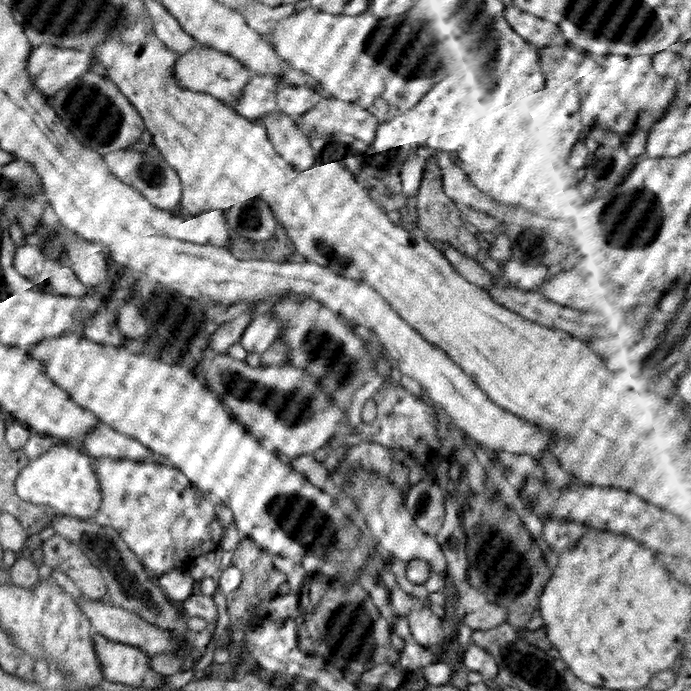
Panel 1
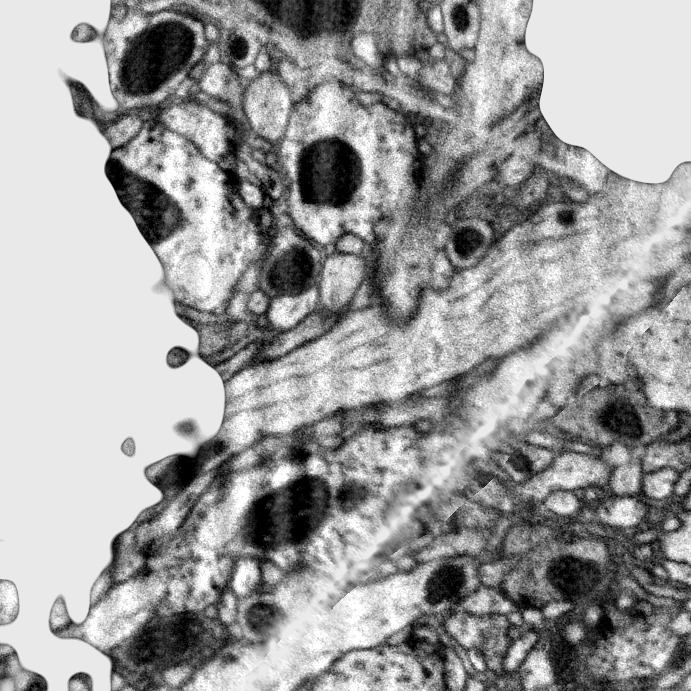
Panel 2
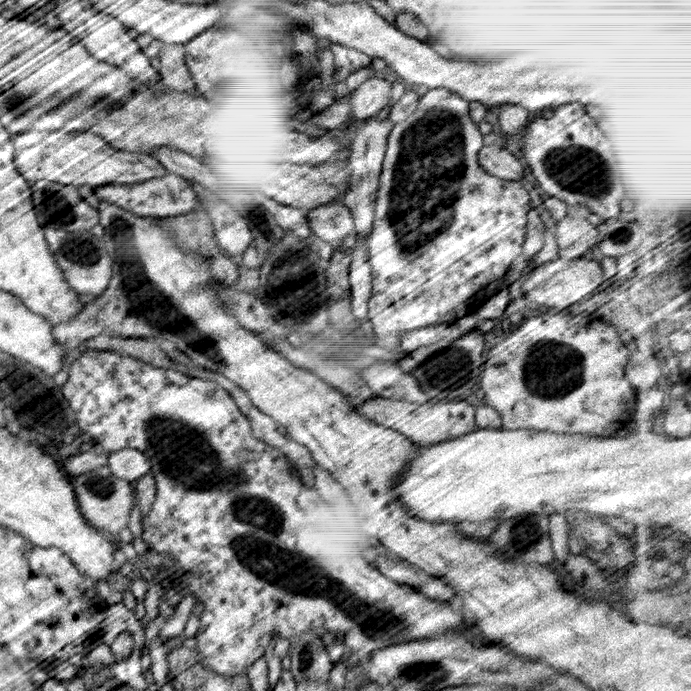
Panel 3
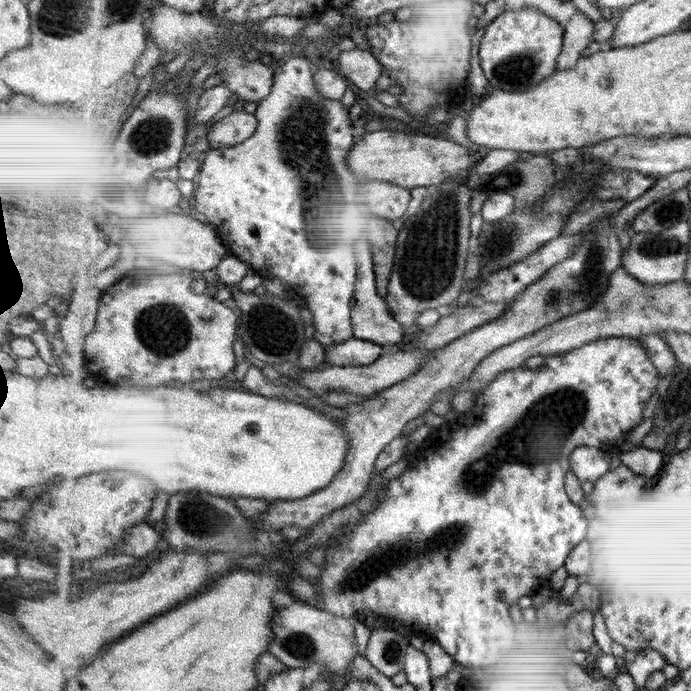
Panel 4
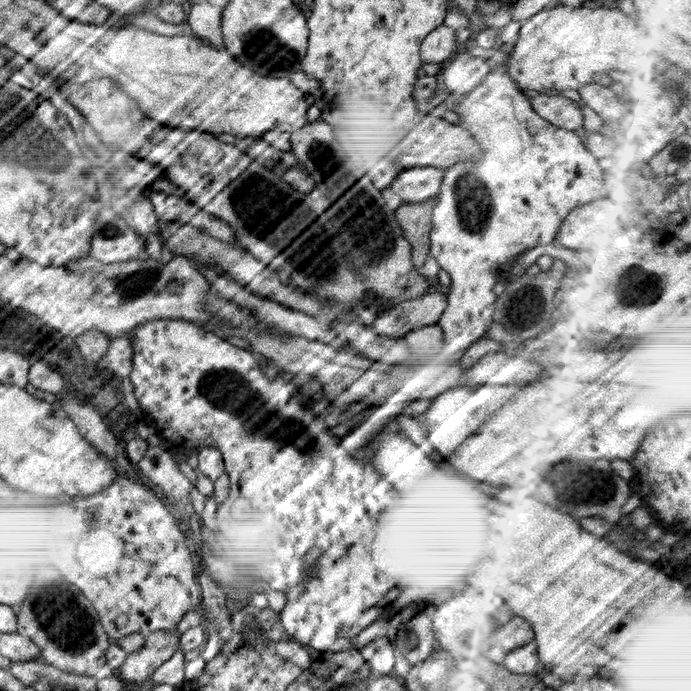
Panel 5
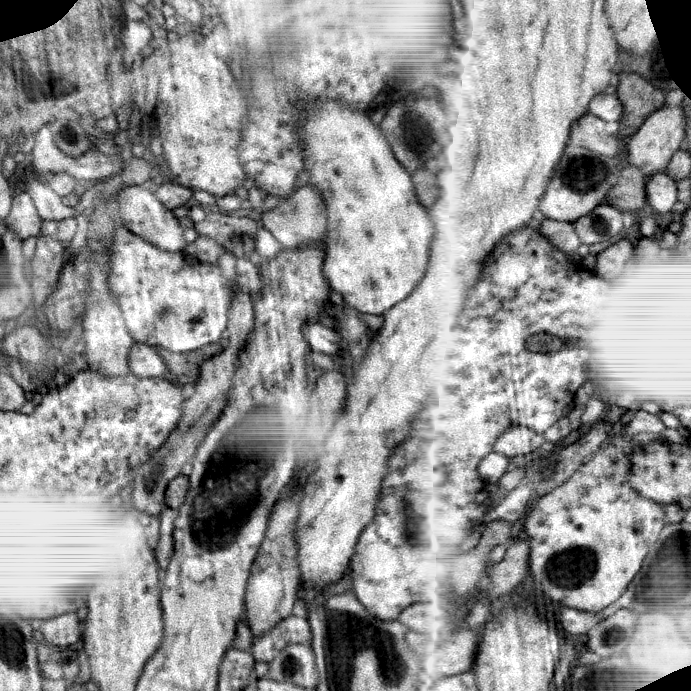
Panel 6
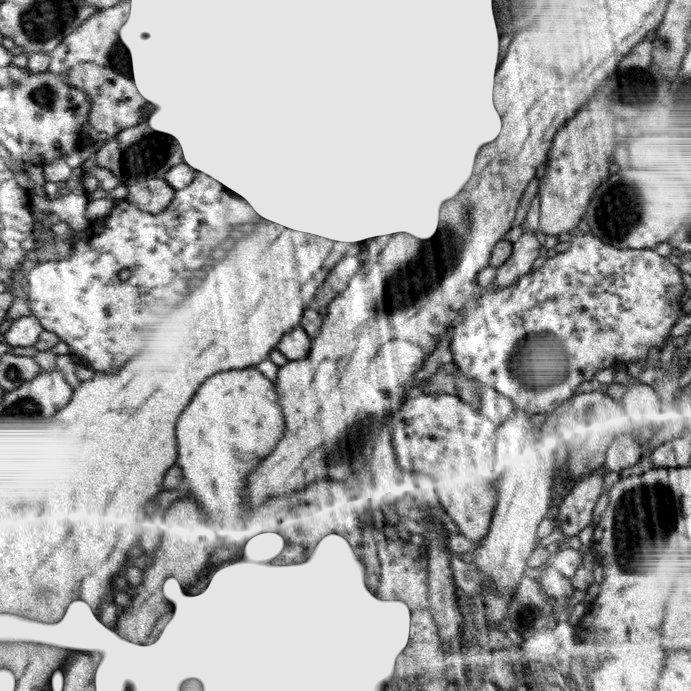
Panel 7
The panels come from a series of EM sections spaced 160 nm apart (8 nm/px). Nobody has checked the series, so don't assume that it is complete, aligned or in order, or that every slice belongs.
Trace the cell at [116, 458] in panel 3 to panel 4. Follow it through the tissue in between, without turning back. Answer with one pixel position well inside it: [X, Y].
[589, 463]

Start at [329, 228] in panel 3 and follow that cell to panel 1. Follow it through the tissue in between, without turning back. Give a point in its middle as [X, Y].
[333, 116]

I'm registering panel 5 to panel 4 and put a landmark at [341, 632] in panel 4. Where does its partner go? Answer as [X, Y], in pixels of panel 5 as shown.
[461, 612]

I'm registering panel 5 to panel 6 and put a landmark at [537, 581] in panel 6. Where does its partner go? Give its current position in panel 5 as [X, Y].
[88, 485]

